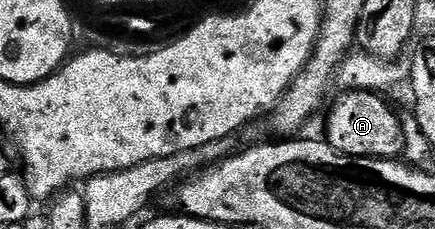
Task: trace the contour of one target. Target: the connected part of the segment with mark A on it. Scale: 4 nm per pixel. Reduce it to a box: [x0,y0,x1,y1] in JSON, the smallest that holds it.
[326,91,403,160]

